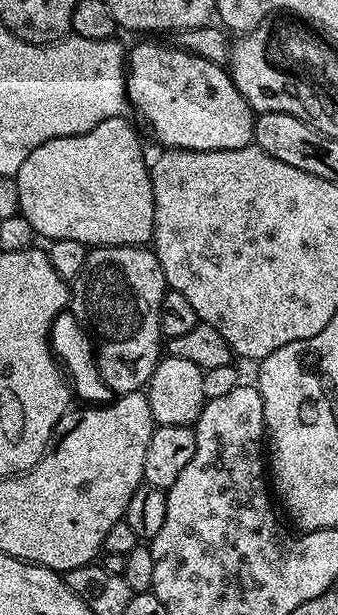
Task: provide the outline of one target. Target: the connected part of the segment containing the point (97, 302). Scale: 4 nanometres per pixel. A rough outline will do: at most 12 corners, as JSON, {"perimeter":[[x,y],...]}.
{"perimeter":[[91,249],[68,310],[114,396],[141,391],[164,350],[160,260]]}

